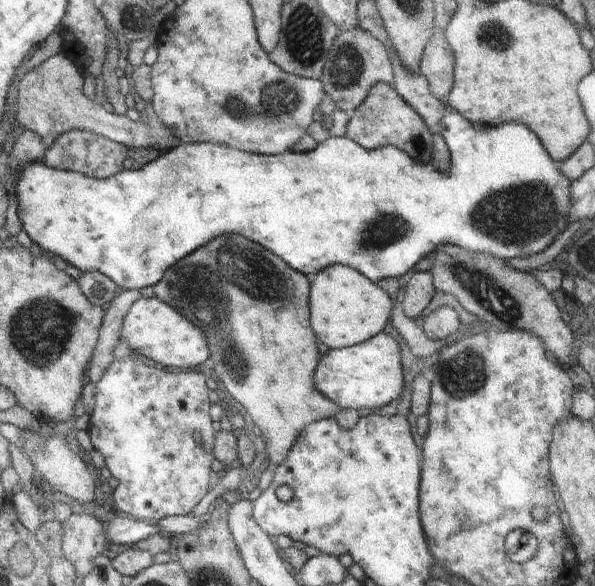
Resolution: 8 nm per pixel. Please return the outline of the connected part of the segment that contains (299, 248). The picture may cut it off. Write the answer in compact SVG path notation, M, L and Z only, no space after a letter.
M447 109L436 130L448 142L451 158L448 170L438 170L433 163L426 164L418 160L414 162L410 154L406 154L404 150L398 150L396 146L367 150L346 136L329 137L320 142L316 150L310 152L288 151L283 152L280 156L260 156L260 154L240 152L240 150L234 150L230 146L221 144L178 143L139 170L124 169L110 178L103 179L52 168L46 162L36 162L24 170L16 186L19 216L24 230L36 244L39 244L42 252L54 258L58 256L82 272L101 272L113 279L119 290L142 290L142 288L158 284L163 280L164 273L171 268L172 264L175 265L187 254L194 252L196 248L224 234L240 234L244 238L252 238L252 242L260 242L260 246L264 246L266 250L272 250L272 254L280 254L280 258L284 258L288 266L296 266L296 270L300 270L310 279L328 266L344 265L360 271L360 274L367 276L372 282L378 282L390 277L404 276L414 270L422 259L430 258L430 254L440 250L440 246L444 244L453 244L470 252L489 254L503 260L510 260L517 256L526 258L526 256L539 254L548 249L556 238L568 228L568 224L572 222L568 220L568 214L572 214L571 179L564 175L560 162L548 154L547 148L540 142L535 131L522 124L514 124L514 122L506 122L498 126L472 123L458 111L451 109Z

